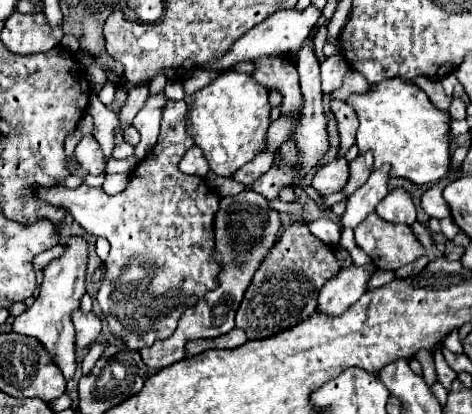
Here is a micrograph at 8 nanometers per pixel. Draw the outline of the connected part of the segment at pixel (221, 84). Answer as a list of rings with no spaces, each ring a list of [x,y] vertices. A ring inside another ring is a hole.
[[[220,73],[210,85],[192,95],[188,123],[190,135],[202,147],[210,169],[216,175],[230,177],[266,149],[266,131],[270,127],[268,89],[248,73]]]

